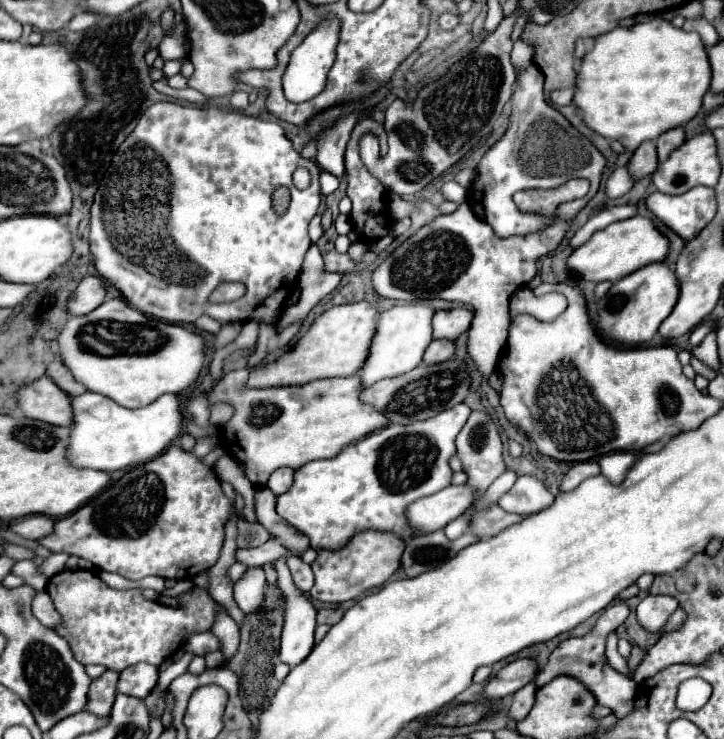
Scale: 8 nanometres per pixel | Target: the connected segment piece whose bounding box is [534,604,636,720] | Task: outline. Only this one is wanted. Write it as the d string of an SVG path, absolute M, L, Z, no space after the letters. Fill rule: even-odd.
M626 604L608 606L606 612L598 618L598 622L594 624L594 628L592 628L586 636L568 638L568 640L560 642L558 648L550 654L548 664L538 672L538 676L536 676L536 680L534 680L536 686L548 684L552 678L556 678L556 676L560 676L560 674L570 674L570 676L578 678L580 682L584 682L584 684L588 686L588 690L596 696L598 704L612 708L612 712L616 712L616 718L618 718L618 720L626 718L626 716L634 710L636 682L634 682L632 678L628 678L628 676L616 672L616 670L608 664L606 654L604 654L608 634L614 632L620 624L624 624L626 618L628 618L628 606L626 606ZM618 702L624 702L624 704L618 704Z

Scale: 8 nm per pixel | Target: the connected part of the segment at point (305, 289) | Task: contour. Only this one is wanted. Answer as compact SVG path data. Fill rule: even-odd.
M312 244L305 255L302 272L298 276L300 300L294 306L296 314L292 314L292 308L286 308L276 332L284 330L288 324L292 324L296 320L302 320L322 298L326 298L340 284L340 278L342 278L340 272L330 274L322 268L321 252L315 244Z

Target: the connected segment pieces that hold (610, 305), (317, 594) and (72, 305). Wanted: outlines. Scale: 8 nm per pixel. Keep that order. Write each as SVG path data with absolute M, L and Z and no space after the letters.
M654 262L630 276L614 282L606 296L598 302L596 330L610 344L638 346L652 340L662 320L672 312L678 298L678 282L672 268L666 262Z
M362 530L350 538L350 542L340 550L318 550L316 560L310 564L316 582L310 590L314 600L326 604L340 604L362 596L366 590L382 586L400 566L400 556L404 552L404 540L394 532Z
M86 276L70 294L66 308L72 316L82 316L98 308L104 302L104 296L106 296L104 280L98 276Z

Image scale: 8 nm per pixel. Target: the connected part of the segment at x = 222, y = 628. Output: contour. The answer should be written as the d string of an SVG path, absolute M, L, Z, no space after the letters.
M222 614L222 616L216 618L212 634L218 636L218 640L222 644L220 652L224 654L224 658L226 660L234 658L236 652L238 652L238 644L240 644L240 630L238 630L236 622L228 614Z

